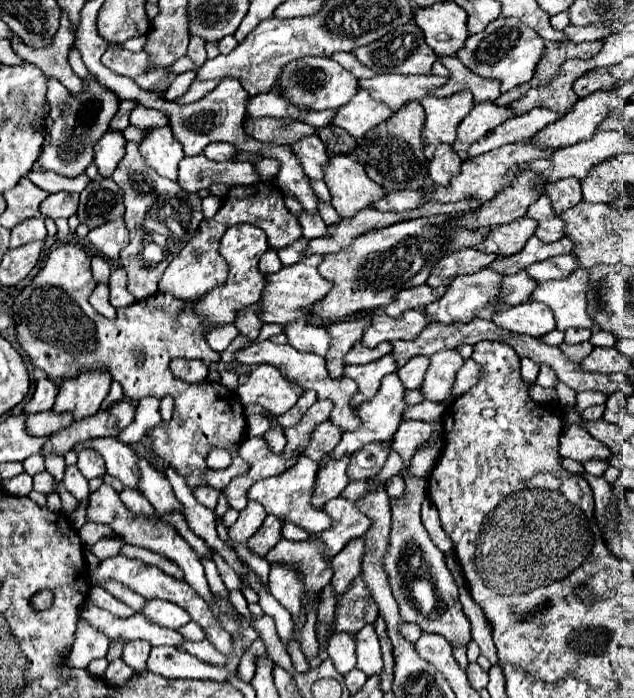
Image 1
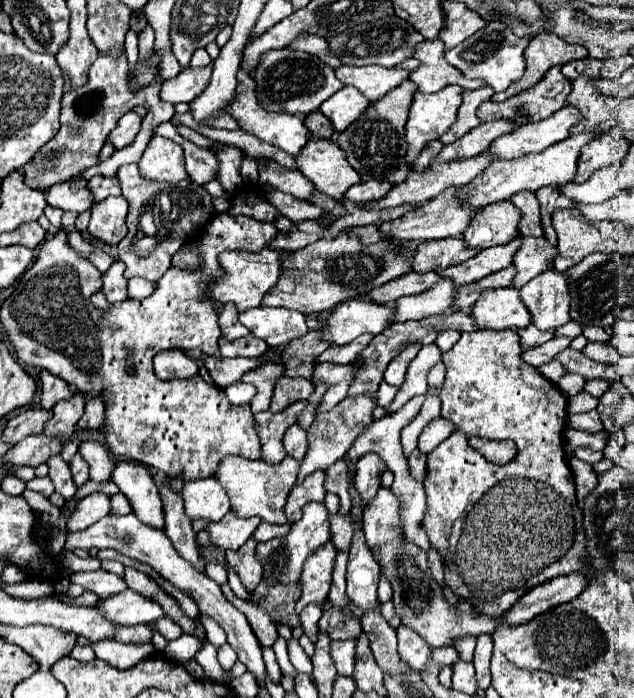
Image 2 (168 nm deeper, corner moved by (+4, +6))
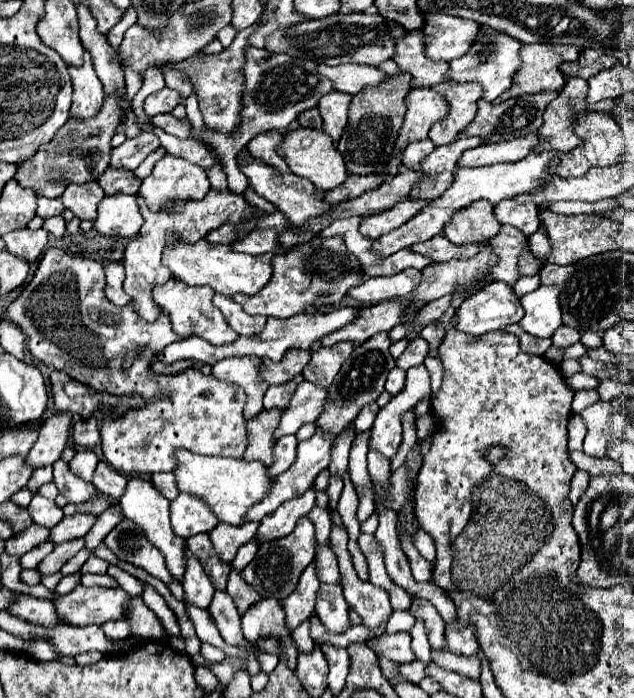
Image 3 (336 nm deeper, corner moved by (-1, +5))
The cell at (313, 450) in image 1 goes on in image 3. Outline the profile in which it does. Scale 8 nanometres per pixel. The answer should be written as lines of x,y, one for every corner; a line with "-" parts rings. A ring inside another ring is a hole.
296,435
280,437
280,439
276,441
276,447
274,447
274,463
270,465
268,473
272,473
274,477
278,477
278,475
284,473
288,467
292,467
292,463
296,461
296,447
298,447

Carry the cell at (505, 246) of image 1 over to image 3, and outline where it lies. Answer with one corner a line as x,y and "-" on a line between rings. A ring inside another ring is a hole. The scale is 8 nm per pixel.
484,199
480,203
472,203
472,207
464,207
464,211
458,211
452,217
452,223
444,229
444,235
456,245
482,245
496,237
500,227
502,225
494,215
494,205

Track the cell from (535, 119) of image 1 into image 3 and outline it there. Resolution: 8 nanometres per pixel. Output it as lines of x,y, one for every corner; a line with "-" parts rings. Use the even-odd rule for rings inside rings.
460,135
460,139
456,139
456,143
436,147
432,151
432,155
428,155
428,159
424,159
424,163
420,167
422,171
428,171
428,179
424,179
424,183
420,183
420,191
416,191
416,195
412,195
412,197
414,199
440,197
454,181
454,171
458,167
462,153
466,149
474,149
474,147
482,145
484,141
486,139
482,139
482,137

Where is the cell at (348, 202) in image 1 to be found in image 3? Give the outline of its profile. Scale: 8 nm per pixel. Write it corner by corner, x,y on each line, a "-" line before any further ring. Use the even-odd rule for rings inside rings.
304,127
288,131
288,135
284,135
284,143
280,145
280,155
284,155
284,159
290,165
294,175
316,183
316,187
320,187
322,191
340,187
348,179
348,169
344,165
344,159
338,153
338,149
334,147
330,135
324,131
304,129

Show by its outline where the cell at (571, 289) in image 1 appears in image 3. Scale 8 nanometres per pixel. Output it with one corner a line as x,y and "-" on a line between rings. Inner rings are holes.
542,285
532,293
526,293
520,301
526,311
520,321
522,329
536,337
552,337
554,331
562,325
562,309
560,309
560,291
556,285

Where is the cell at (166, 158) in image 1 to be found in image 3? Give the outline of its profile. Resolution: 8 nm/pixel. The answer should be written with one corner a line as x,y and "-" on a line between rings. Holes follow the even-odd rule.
166,153
142,181
140,195
150,209
172,199
202,199
210,191
206,171
190,161

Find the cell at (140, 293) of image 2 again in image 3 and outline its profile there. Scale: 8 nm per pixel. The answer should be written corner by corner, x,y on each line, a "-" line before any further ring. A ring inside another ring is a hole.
170,279
164,285
156,285
152,289
152,299
162,309
166,309
166,313
172,319
174,331
178,335
184,335
184,337
198,335
198,337
210,341
212,345
228,345
228,343
234,343
240,335
236,335
236,331
232,331
232,327
224,319
222,311
218,307
214,307
212,297
214,297
214,291
210,287
190,287
186,283
180,283
178,279

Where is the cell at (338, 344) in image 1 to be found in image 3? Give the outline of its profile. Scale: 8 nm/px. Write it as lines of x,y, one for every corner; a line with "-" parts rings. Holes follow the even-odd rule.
288,349
282,357
282,361
274,363
270,359
264,359
264,367
262,367
262,377
264,381
268,381
270,385
282,385
292,381
296,375
302,373
302,369
306,367
306,363
310,361
312,351
310,349

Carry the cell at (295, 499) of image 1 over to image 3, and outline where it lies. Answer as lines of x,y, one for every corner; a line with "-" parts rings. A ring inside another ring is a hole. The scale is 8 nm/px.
178,451
176,455
178,455
178,467
174,475
178,489
182,493
192,493
204,499
216,513
218,521
230,525
242,525
248,509
260,503
272,489
272,477
268,475
268,467
262,461
244,461
216,455
208,457
208,455
194,455
190,451

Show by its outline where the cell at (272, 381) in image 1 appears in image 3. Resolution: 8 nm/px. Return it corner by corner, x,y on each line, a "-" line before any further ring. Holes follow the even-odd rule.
228,357
212,367
212,375
216,379
234,383
246,391
246,395
248,395
248,401
244,407
246,419
256,417
264,409
262,397
268,389
268,383
262,379
260,367
262,367
262,363
256,357

